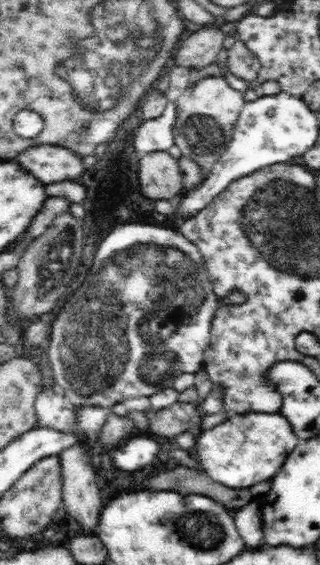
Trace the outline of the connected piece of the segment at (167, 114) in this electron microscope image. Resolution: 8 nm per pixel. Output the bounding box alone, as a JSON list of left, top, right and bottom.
[134,100,177,155]

